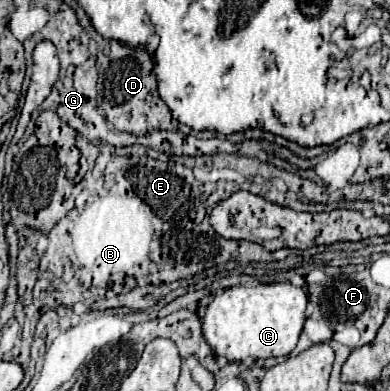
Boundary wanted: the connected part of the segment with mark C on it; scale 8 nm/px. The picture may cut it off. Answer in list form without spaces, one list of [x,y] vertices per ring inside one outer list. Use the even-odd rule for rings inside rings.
[[[268,283],[268,285],[256,285],[256,287],[230,287],[224,291],[218,291],[212,299],[212,303],[206,307],[206,315],[202,319],[202,335],[206,343],[212,347],[216,355],[226,357],[228,361],[244,361],[248,357],[252,359],[268,359],[268,357],[286,357],[298,343],[302,325],[306,321],[306,291],[302,287],[294,287],[292,283]]]

